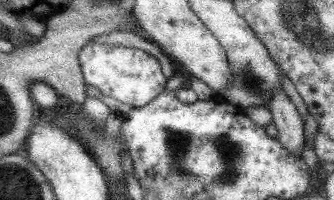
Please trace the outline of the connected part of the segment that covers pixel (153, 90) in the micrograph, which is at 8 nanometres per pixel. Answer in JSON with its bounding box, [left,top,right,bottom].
[78,42,167,108]

